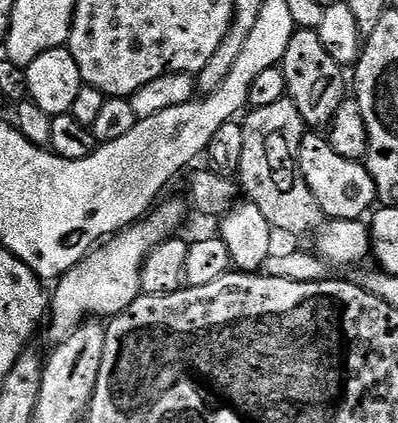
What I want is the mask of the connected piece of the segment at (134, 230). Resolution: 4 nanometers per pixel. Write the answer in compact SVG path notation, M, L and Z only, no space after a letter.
M161 199L147 216L93 248L84 259L55 281L50 296L50 323L47 325L52 342L70 338L70 334L74 334L74 330L78 330L89 318L111 318L122 314L122 310L126 310L142 295L142 266L154 246L177 235L176 227L184 220L185 201L181 200Z

